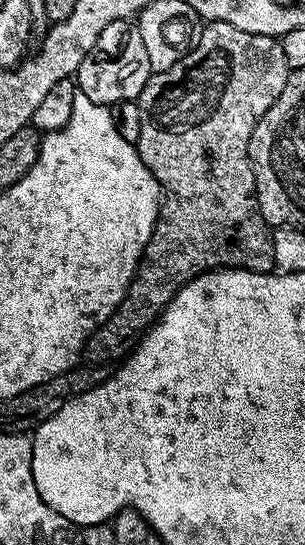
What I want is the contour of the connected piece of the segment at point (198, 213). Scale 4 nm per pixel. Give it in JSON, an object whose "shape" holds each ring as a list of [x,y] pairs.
{"shape":[[[206,22],[196,45],[176,65],[149,76],[143,93],[139,93],[135,101],[139,109],[139,141],[135,146],[143,165],[147,165],[161,186],[161,212],[137,263],[137,272],[129,283],[125,300],[89,338],[87,359],[89,355],[90,364],[110,365],[124,360],[161,318],[175,293],[197,275],[218,267],[242,267],[266,273],[274,270],[273,237],[259,209],[249,142],[263,113],[267,113],[267,109],[275,105],[279,93],[283,93],[289,72],[280,39],[243,33],[243,29],[235,29],[235,25]]]}

